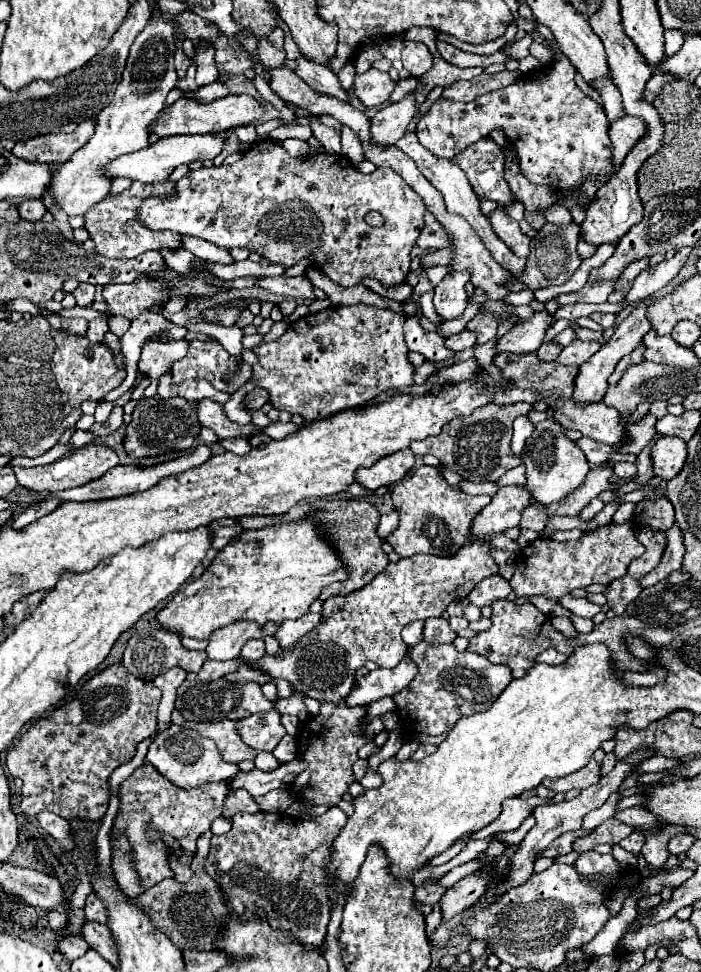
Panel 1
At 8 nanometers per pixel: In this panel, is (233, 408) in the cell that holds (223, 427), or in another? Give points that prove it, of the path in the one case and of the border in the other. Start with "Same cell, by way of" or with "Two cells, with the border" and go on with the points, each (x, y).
Two cells, with the border (223, 405), (223, 409), (226, 413), (226, 416), (232, 422), (235, 422), (236, 424), (242, 426), (247, 426), (248, 424), (252, 423)

